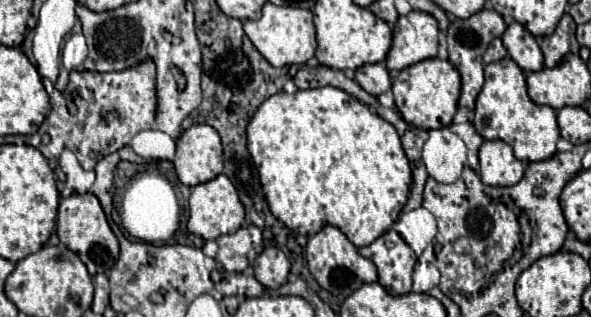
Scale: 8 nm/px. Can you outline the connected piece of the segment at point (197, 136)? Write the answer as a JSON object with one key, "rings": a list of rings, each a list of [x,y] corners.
{"rings":[[[191,125],[177,139],[177,153],[173,165],[179,181],[189,187],[221,175],[223,147],[217,131],[209,125]]]}

